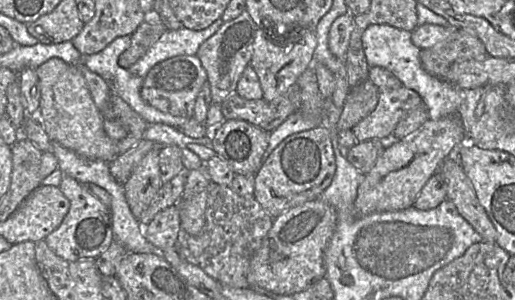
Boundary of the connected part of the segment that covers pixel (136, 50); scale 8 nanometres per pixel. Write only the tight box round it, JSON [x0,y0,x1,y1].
[119,22,167,67]

